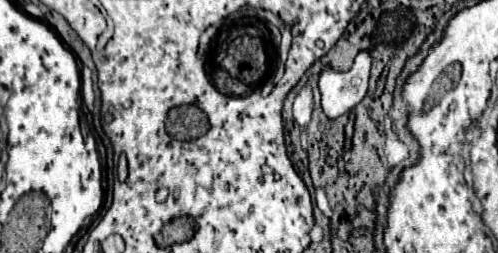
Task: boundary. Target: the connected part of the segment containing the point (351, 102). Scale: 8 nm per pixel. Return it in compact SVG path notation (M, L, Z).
M363 49L355 57L353 67L345 73L325 69L319 77L321 105L329 119L337 119L349 113L367 93L371 69L371 53Z

